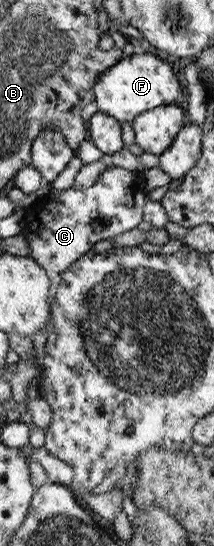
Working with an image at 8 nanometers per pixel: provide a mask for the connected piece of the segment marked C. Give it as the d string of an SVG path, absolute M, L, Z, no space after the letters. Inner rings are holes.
M108 167L108 171L102 174L100 181L86 190L76 188L58 192L58 196L50 201L46 212L42 214L42 224L36 234L32 234L32 254L45 269L54 270L61 275L72 268L84 255L90 253L100 240L108 240L112 236L134 231L134 228L142 222L142 210L146 208L146 192L144 186L138 186L136 172L124 169L124 167Z

